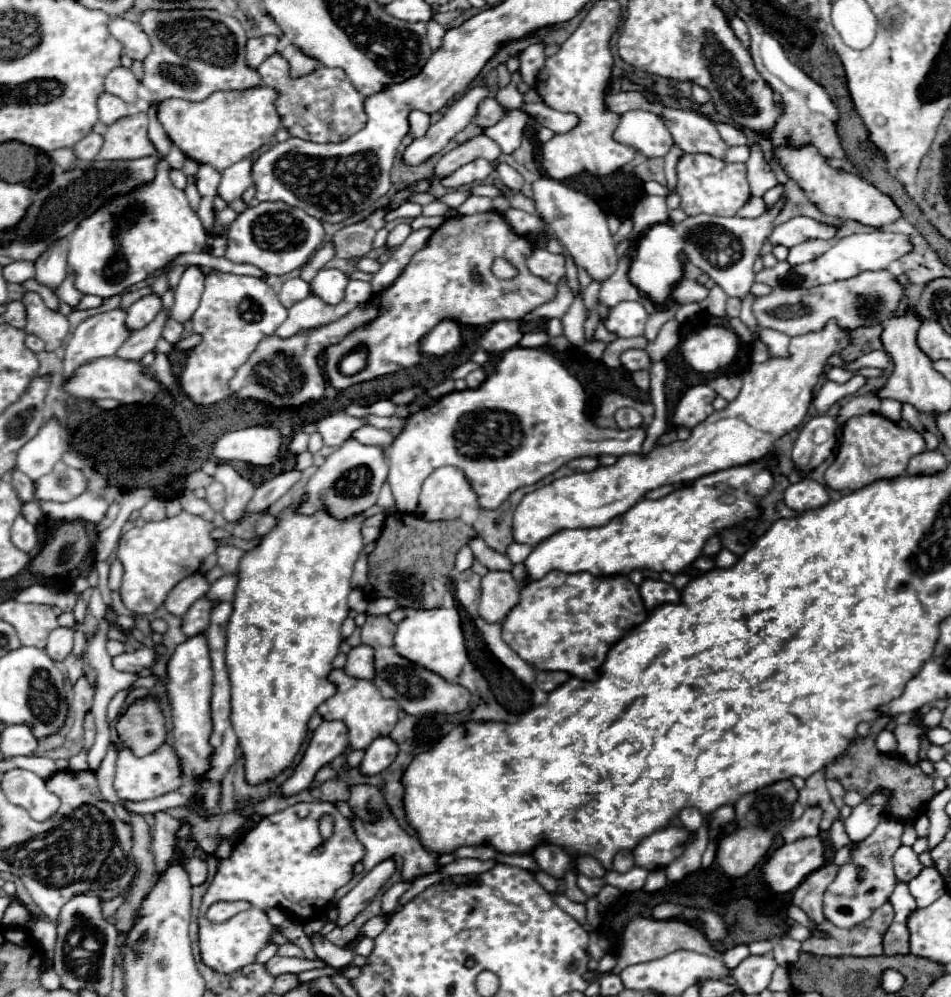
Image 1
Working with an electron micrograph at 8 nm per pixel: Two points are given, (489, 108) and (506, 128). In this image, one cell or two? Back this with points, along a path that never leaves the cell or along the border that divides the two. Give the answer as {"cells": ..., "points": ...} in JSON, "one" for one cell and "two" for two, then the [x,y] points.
{"cells":"two","points":[[484,130],[486,128],[493,127],[493,125],[499,123],[501,119],[504,119],[506,117],[507,113]]}

